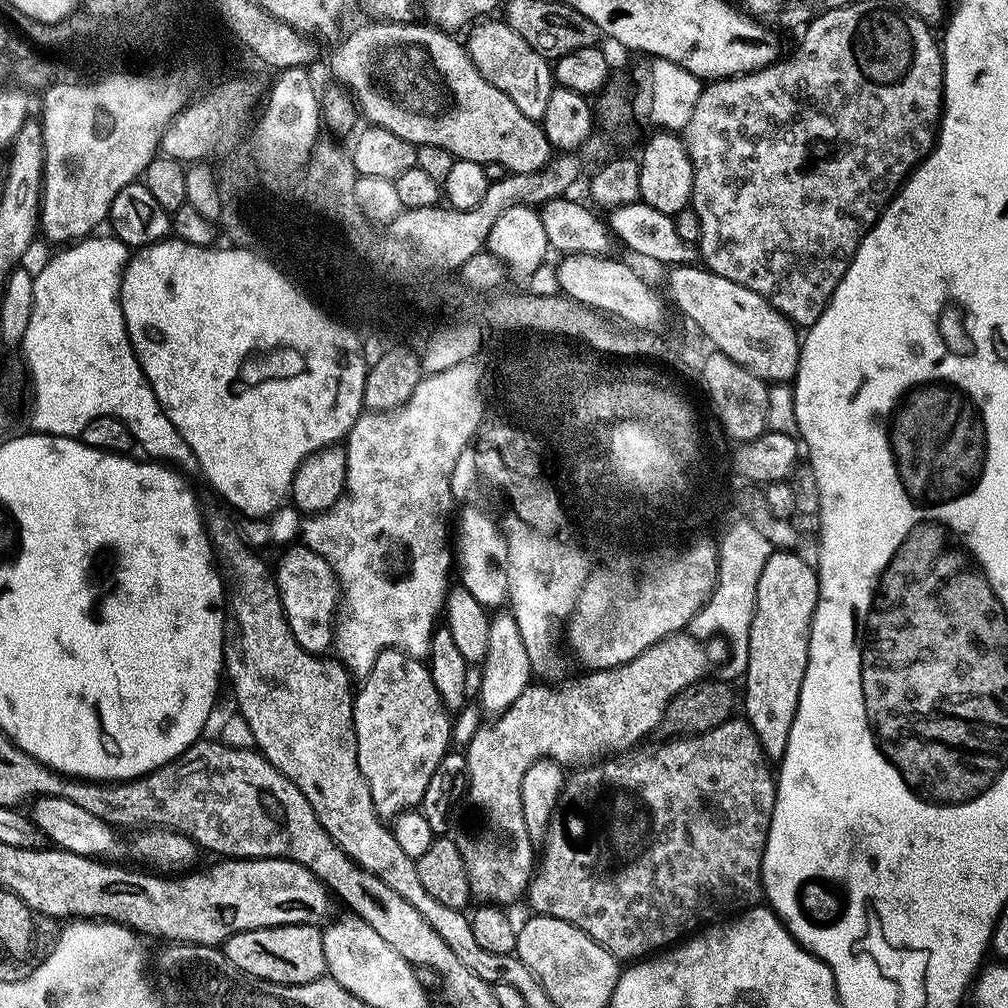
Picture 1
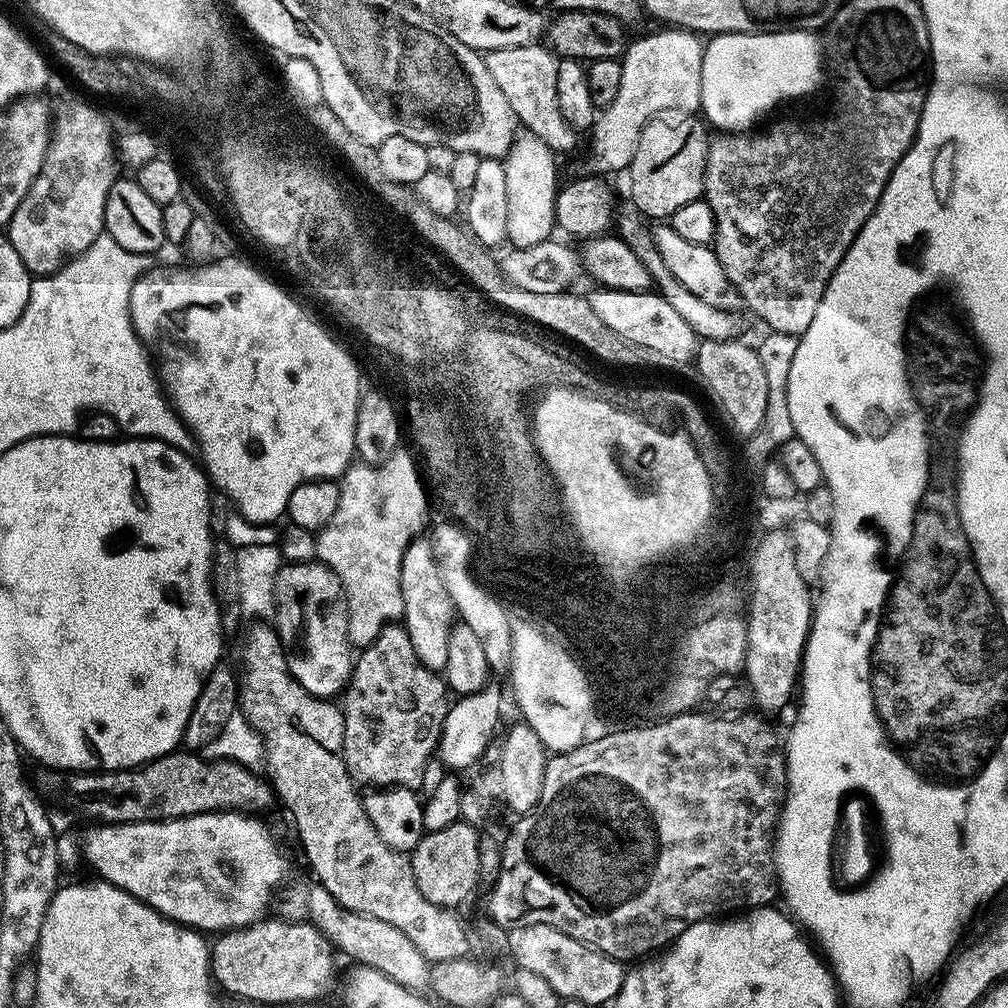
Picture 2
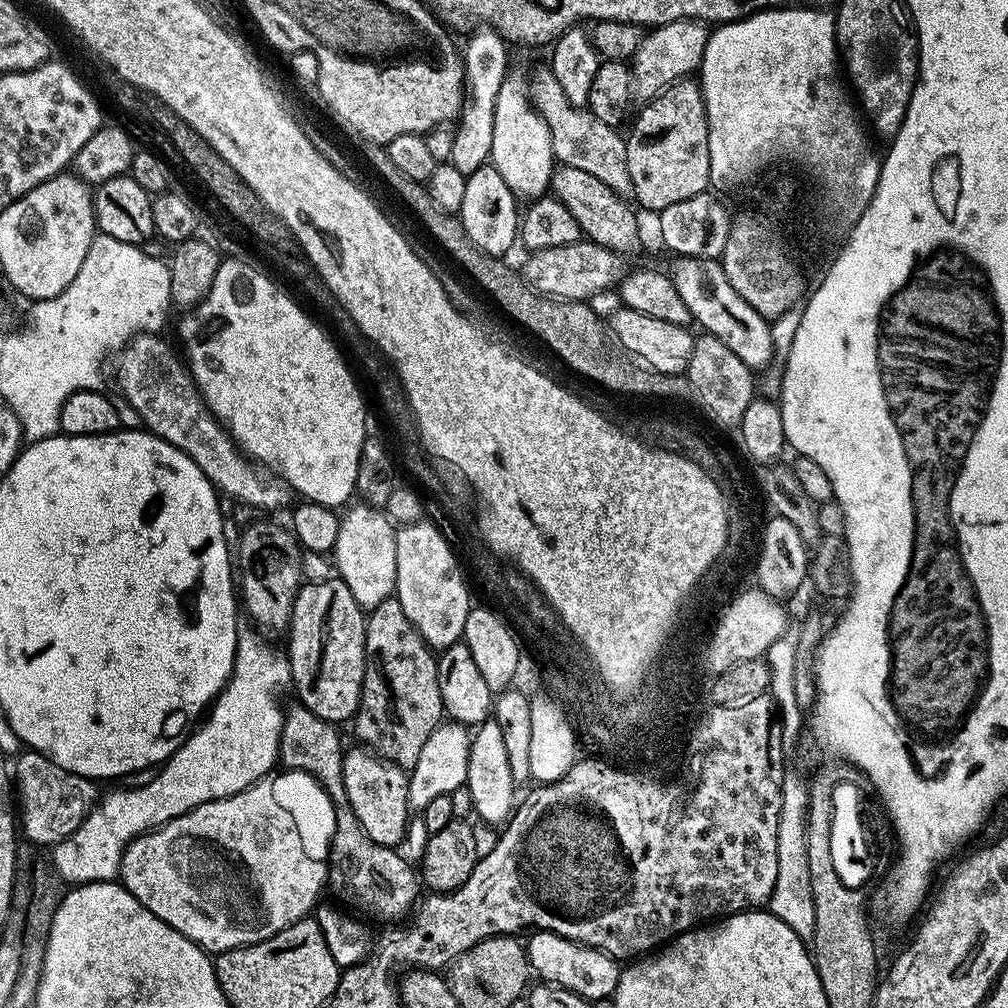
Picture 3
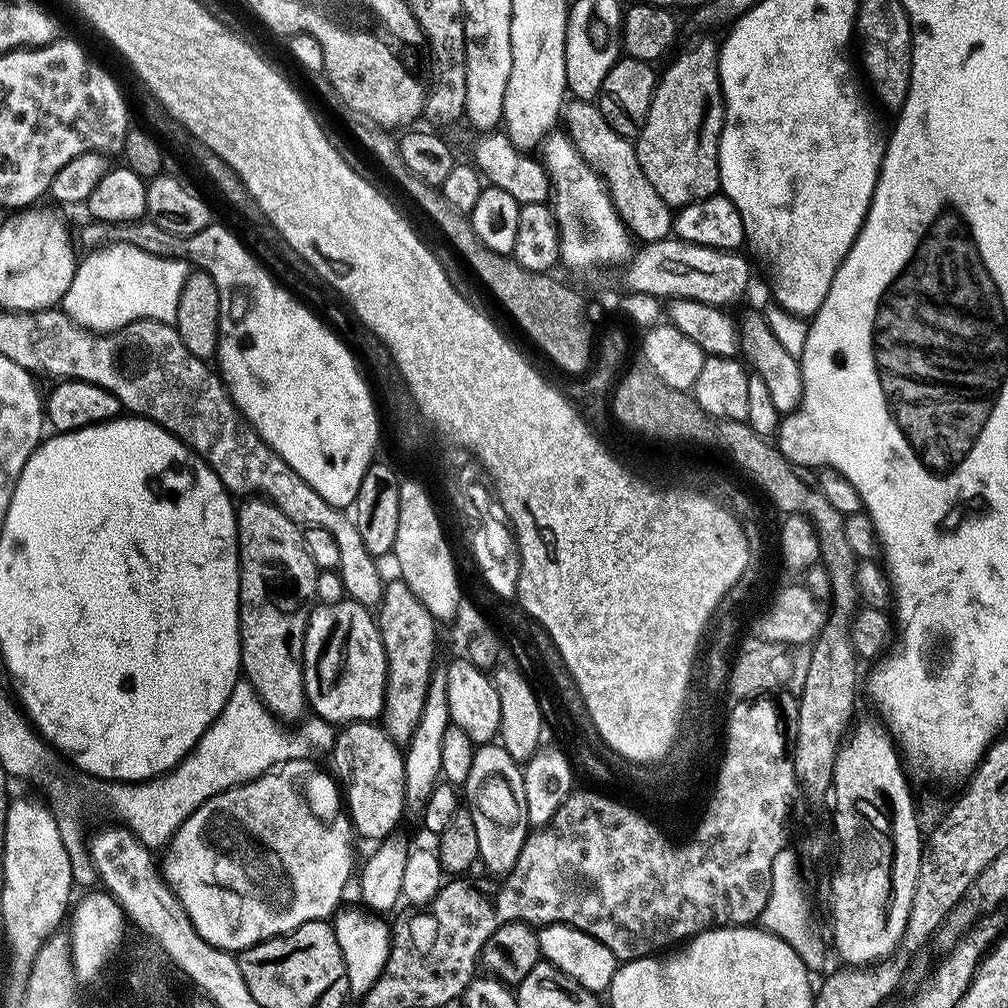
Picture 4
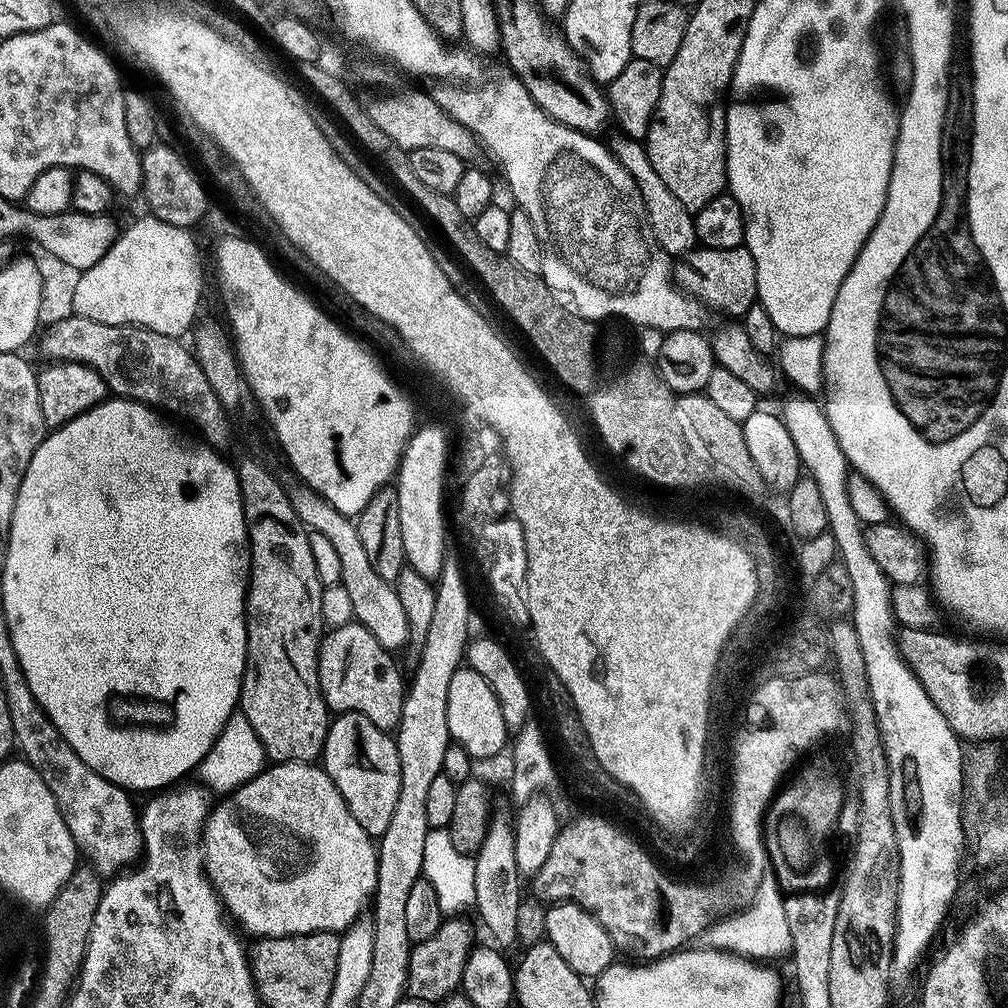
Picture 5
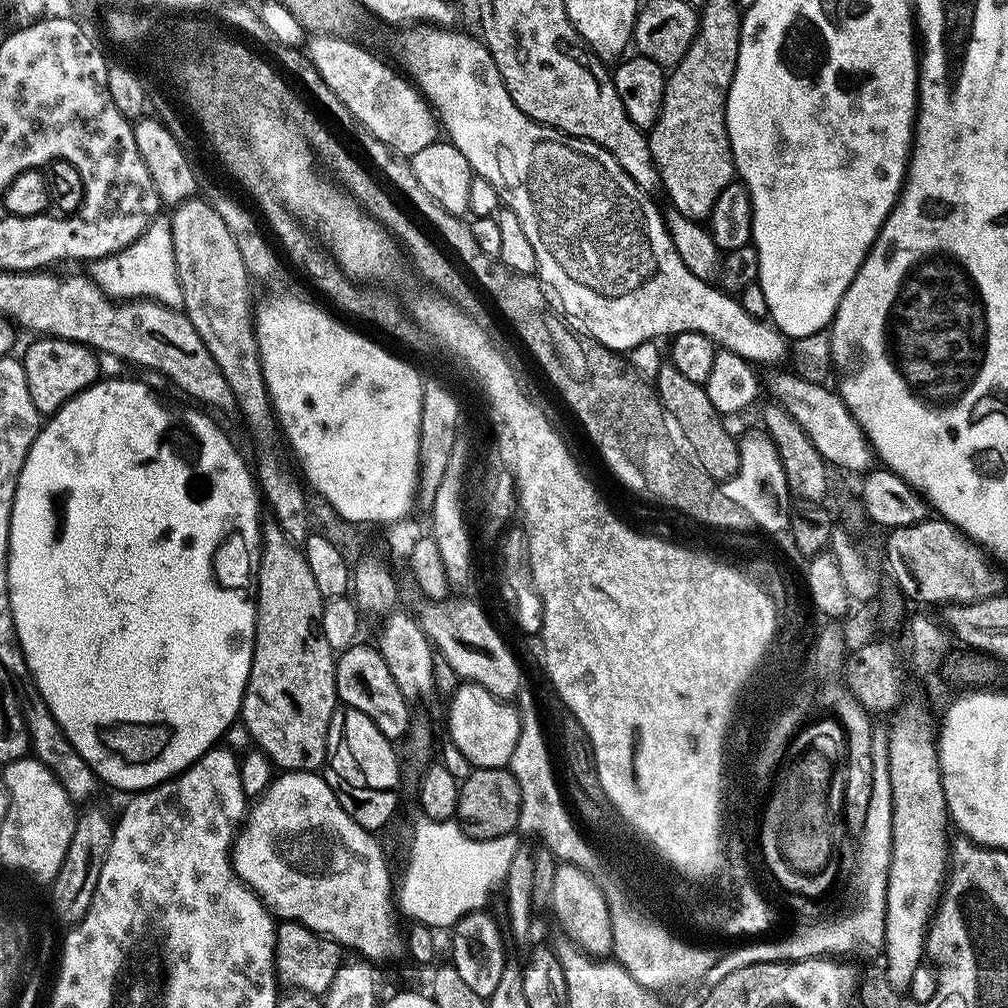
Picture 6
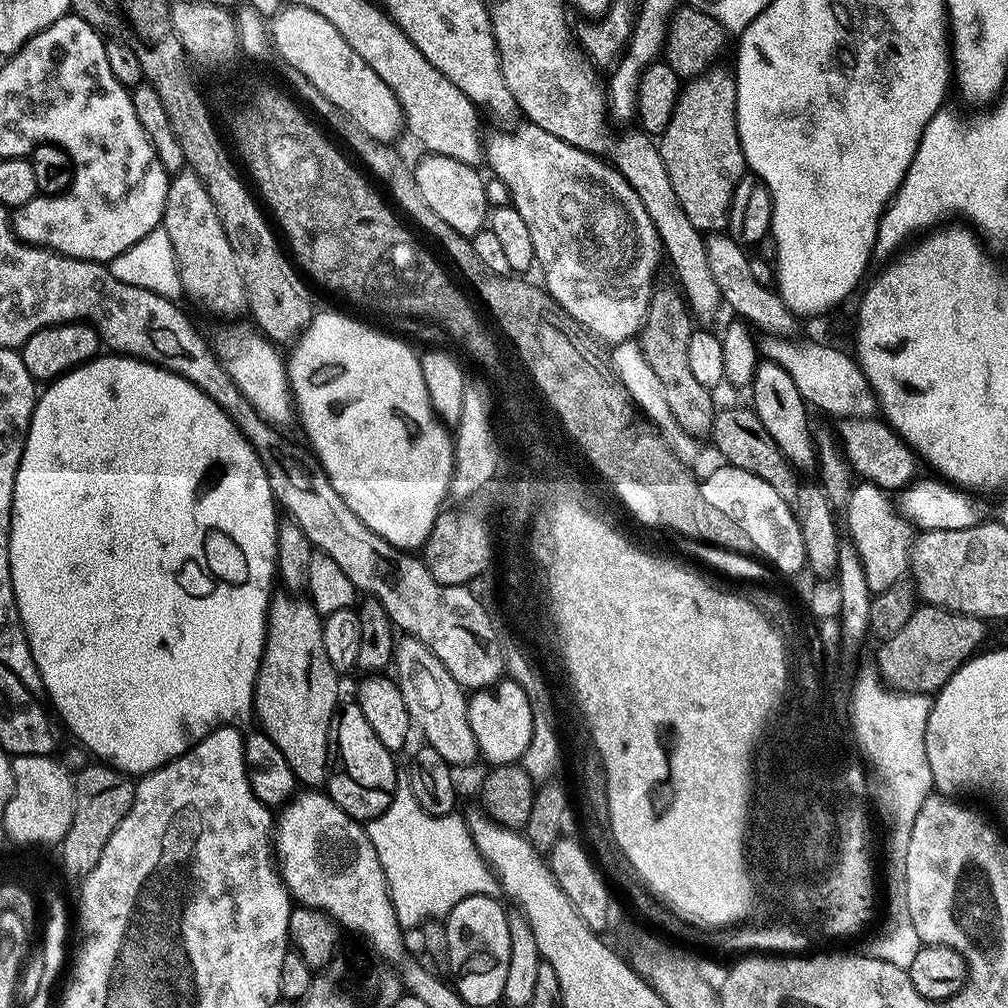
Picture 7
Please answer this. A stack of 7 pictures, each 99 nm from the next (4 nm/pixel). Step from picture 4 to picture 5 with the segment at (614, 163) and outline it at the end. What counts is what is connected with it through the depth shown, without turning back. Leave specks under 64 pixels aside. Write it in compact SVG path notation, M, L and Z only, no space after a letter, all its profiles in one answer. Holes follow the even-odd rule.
M619 139L611 141L612 154L616 157L616 161L628 171L630 178L634 178L634 182L642 194L644 213L648 215L648 225L652 228L653 238L659 242L662 250L668 252L669 256L683 257L698 244L693 213L688 212L686 206L682 206L682 202L678 202L678 198L674 198L674 194L670 194L666 182L662 182L662 178L658 178L658 170L654 170L654 166L650 166L647 147L638 140Z

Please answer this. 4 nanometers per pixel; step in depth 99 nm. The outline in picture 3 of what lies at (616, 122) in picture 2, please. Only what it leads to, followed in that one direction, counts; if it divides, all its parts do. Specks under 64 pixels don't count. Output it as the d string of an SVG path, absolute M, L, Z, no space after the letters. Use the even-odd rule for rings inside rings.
M679 20L651 29L630 61L635 95L644 102L654 100L675 80L691 77L700 67L709 35L709 25L702 20Z

